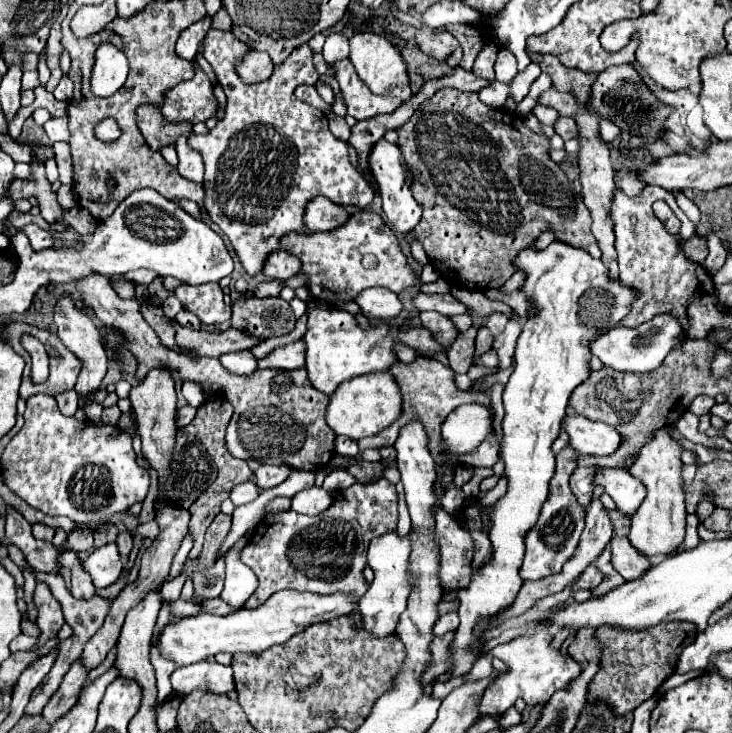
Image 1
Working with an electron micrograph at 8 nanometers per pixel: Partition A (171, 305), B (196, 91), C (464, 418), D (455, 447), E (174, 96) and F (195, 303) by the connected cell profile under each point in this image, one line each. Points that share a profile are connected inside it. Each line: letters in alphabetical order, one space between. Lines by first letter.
A
B E
C D
F

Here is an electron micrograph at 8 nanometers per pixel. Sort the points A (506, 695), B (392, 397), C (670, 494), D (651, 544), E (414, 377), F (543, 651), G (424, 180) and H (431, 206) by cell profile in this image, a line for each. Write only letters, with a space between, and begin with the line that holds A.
A F
B
C D
E
G H

